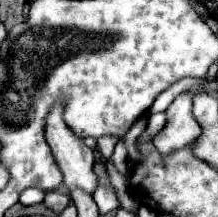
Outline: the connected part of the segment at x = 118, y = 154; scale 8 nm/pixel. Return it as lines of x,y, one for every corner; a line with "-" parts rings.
120,139
114,148
114,152
111,157
111,162
118,171
122,172
122,174
126,172
127,155
128,155
128,151
124,145
124,142
122,141
122,139

